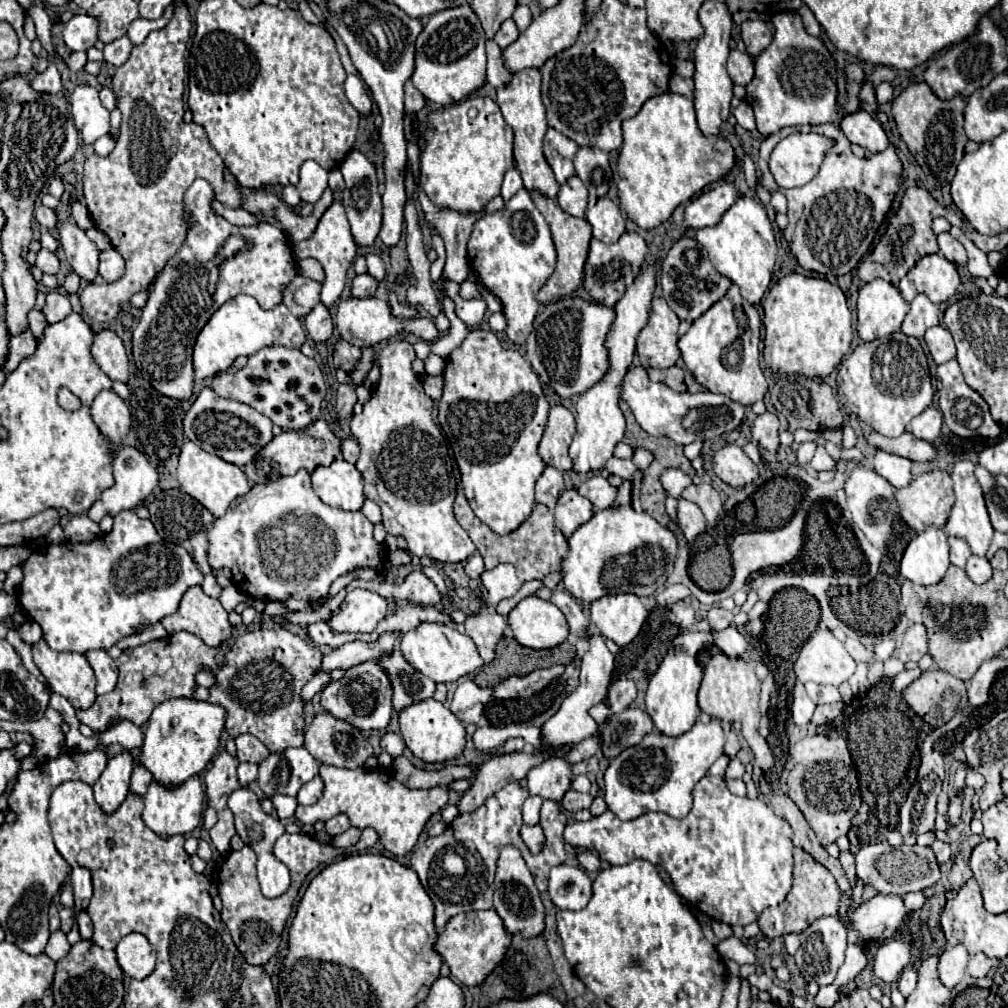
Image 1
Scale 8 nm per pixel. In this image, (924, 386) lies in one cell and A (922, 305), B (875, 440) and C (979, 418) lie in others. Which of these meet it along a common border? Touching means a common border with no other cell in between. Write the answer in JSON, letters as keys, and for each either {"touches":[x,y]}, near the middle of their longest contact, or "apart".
{"A":{"touches":[908,334]},"B":{"touches":[889,436]},"C":{"touches":[935,393]}}

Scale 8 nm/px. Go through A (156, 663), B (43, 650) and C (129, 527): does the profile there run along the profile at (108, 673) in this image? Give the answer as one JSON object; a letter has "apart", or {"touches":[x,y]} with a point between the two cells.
{"A":{"touches":[117,680]},"B":{"touches":[93,672]},"C":{"touches":[95,649]}}

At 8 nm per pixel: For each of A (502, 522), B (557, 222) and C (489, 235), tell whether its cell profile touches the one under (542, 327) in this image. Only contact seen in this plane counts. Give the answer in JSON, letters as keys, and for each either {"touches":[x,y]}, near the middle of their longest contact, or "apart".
{"A":{"touches":[532,368]},"B":{"touches":[556,301]},"C":{"touches":[531,329]}}

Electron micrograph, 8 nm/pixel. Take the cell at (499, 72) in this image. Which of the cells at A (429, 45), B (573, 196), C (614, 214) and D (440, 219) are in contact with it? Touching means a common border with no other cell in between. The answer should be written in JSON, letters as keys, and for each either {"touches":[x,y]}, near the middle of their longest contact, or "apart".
{"A":{"touches":[486,60]},"B":"apart","C":"apart","D":"apart"}

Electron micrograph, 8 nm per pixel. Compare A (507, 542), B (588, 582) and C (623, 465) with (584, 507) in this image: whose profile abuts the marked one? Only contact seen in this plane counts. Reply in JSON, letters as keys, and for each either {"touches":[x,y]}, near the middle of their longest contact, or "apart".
{"A":{"touches":[557,526]},"B":{"touches":[581,524]},"C":"apart"}

